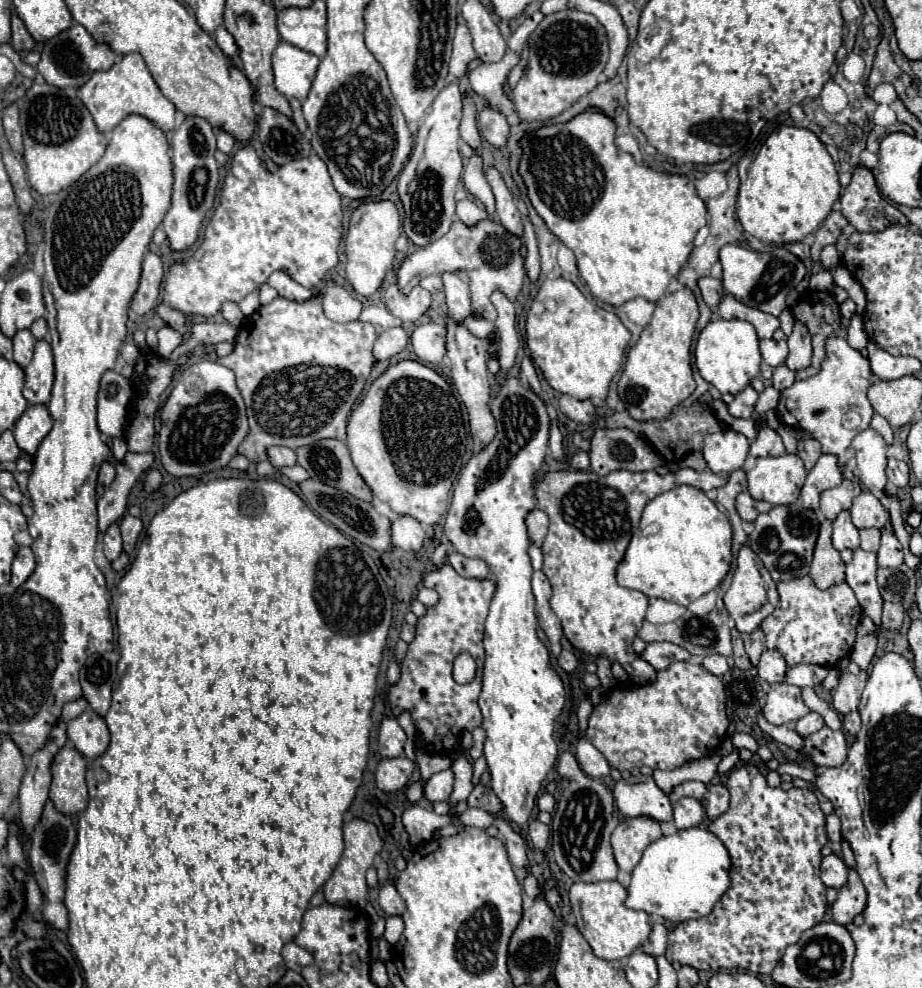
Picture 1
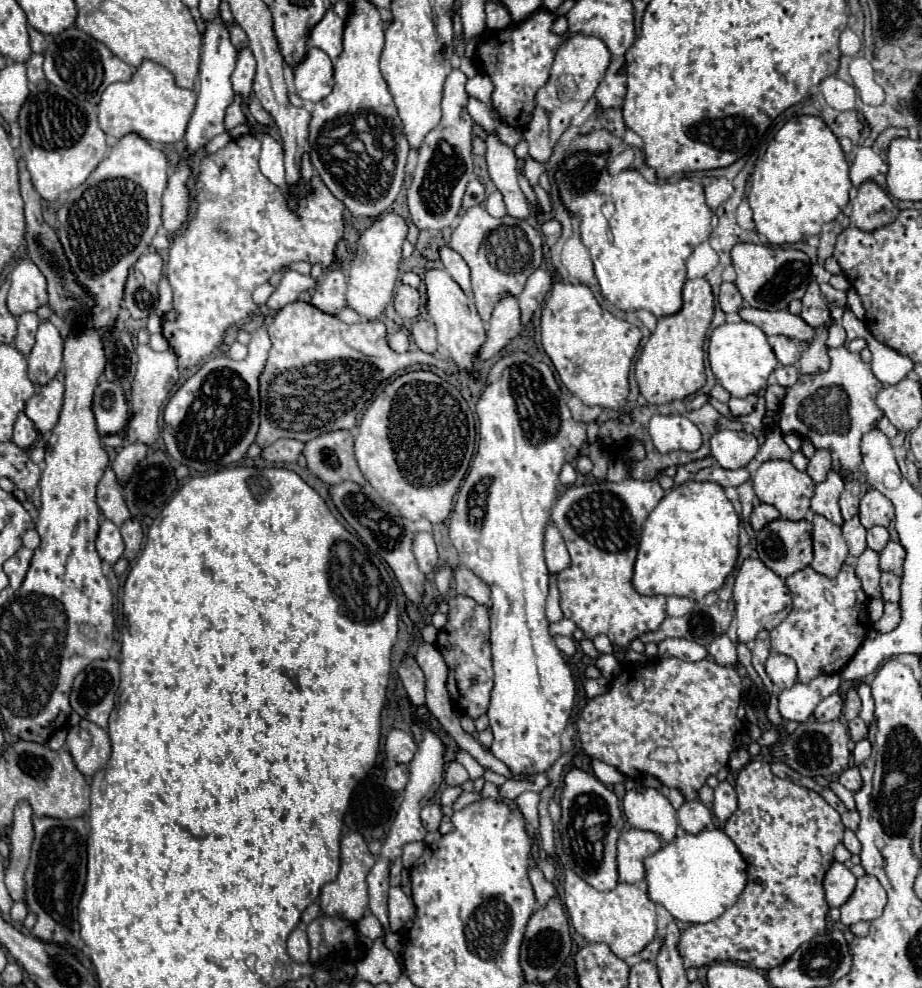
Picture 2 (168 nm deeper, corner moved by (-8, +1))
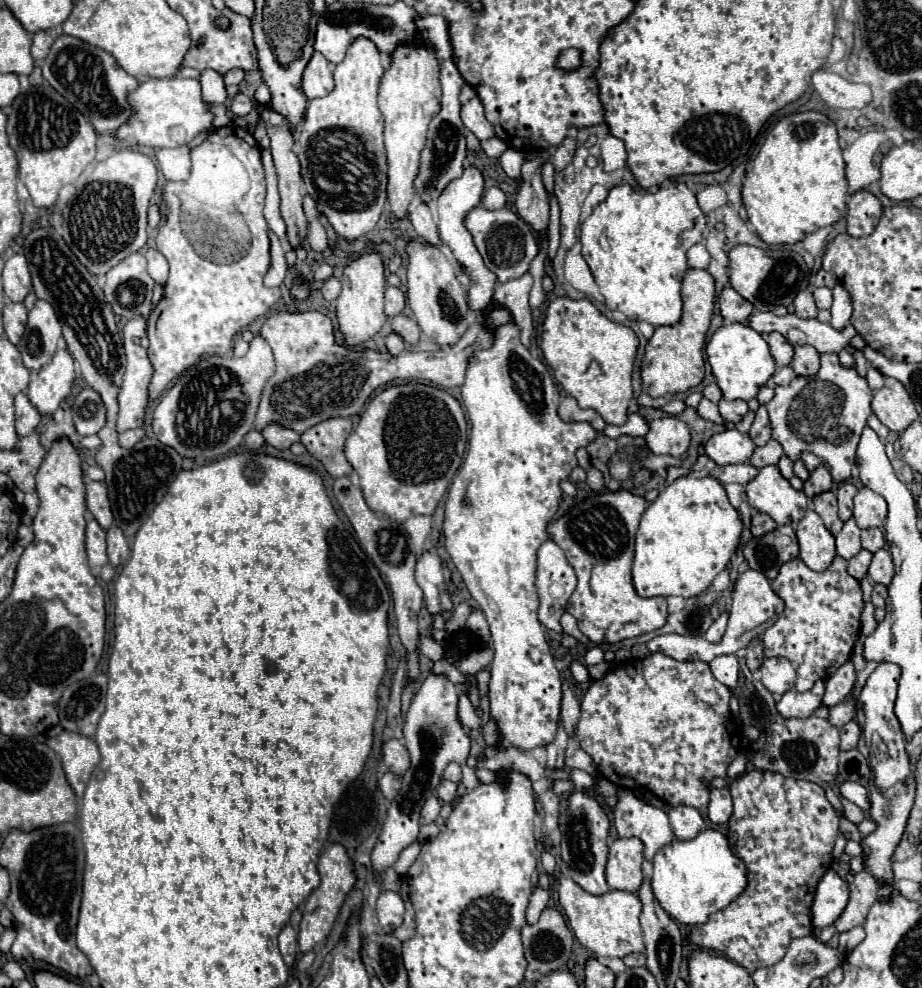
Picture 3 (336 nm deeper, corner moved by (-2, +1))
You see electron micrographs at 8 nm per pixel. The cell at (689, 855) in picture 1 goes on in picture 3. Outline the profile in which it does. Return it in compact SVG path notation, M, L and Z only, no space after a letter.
M701 830L693 840L673 840L653 858L651 886L659 904L681 924L705 924L711 914L731 904L747 886L747 870L737 858L727 838L717 830Z

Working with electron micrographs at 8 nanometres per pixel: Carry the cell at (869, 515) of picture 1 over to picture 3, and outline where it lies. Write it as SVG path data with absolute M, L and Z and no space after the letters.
M861 488L855 496L855 522L859 528L881 528L887 518L887 502L869 488Z

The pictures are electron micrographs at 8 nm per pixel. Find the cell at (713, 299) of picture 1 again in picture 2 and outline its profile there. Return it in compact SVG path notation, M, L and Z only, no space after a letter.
M723 282L721 284L721 292L719 292L719 306L725 314L729 312L739 312L743 308L743 296L739 294L735 284Z

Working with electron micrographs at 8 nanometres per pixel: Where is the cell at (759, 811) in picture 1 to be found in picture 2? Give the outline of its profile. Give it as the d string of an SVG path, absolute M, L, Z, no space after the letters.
M753 760L737 776L735 782L739 808L727 820L725 834L739 848L743 858L749 864L747 886L741 892L735 906L727 908L717 920L707 924L689 926L679 940L679 952L685 960L685 968L697 968L703 964L713 964L721 960L743 962L757 970L771 970L781 966L803 942L819 936L827 928L829 906L823 890L823 876L833 864L833 848L843 840L845 826L837 810L833 810L815 790L797 786L789 780L783 780L771 772L767 762Z

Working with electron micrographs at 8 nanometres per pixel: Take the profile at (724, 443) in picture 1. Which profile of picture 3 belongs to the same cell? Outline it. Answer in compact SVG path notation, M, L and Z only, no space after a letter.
M725 430L725 432L713 434L705 444L707 456L719 466L747 462L753 450L755 450L755 444L749 438L749 434L743 434L739 430Z

